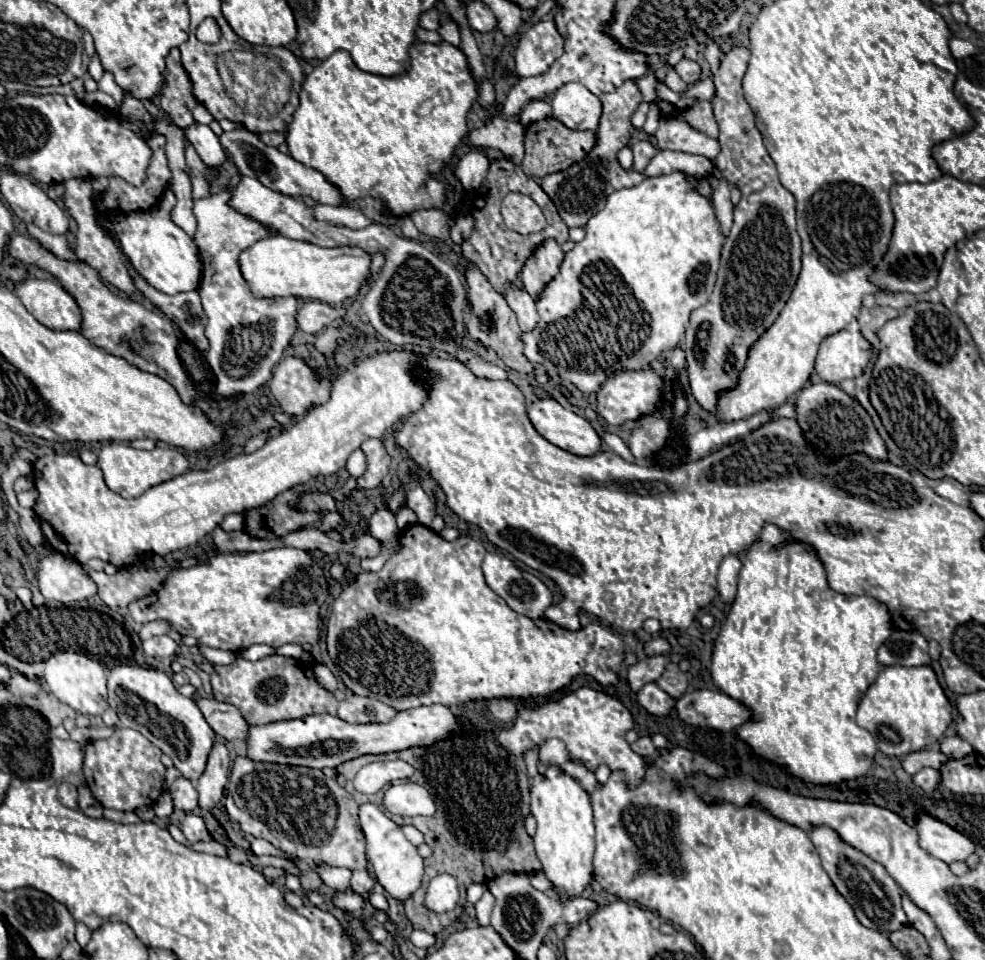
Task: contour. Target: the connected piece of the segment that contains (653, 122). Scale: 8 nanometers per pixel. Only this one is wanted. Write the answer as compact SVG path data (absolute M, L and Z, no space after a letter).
M657 97L657 99L649 105L649 115L647 115L647 121L645 121L645 127L643 127L643 131L647 131L649 135L653 135L653 133L657 131L657 123L659 123L659 119L661 119L659 103L661 103L661 99Z

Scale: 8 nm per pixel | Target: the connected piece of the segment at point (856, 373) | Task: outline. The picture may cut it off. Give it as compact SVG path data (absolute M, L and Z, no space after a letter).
M839 331L827 337L817 353L815 371L827 383L861 377L871 361L871 343L861 331Z

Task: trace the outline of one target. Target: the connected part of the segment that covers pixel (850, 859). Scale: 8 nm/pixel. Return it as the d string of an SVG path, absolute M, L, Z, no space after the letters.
M817 825L811 833L811 841L821 857L823 869L831 877L837 891L847 899L847 903L853 907L857 919L861 925L875 929L879 933L891 933L907 925L907 915L901 909L901 891L895 879L871 857L867 857L863 851L847 845L839 833L835 833L831 827Z

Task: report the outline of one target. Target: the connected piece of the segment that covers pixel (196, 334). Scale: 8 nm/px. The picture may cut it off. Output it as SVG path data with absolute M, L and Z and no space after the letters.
M127 263L129 273L135 279L137 289L153 303L157 305L169 319L173 319L179 329L187 335L187 339L191 339L195 343L195 347L199 351L207 351L209 349L209 341L203 335L205 329L205 313L201 309L201 301L199 301L199 293L197 291L187 291L187 293L177 293L177 295L165 295L157 289L153 289L151 285L147 285Z

